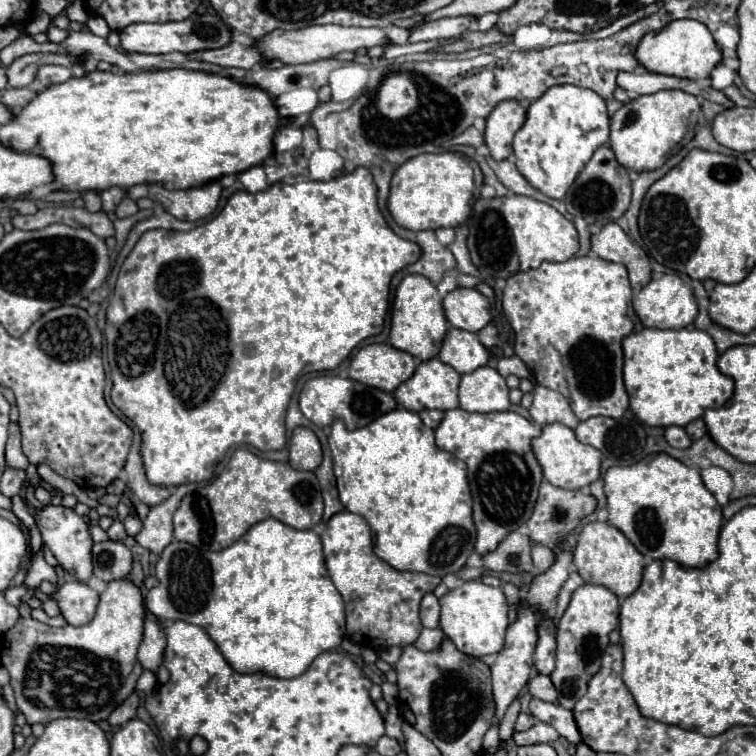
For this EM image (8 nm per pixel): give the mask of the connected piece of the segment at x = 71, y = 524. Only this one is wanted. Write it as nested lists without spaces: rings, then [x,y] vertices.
[[[48,505],[36,515],[36,523],[42,533],[44,545],[58,559],[66,575],[70,575],[80,583],[88,583],[88,579],[92,577],[92,537],[90,537],[90,527],[84,523],[84,519],[76,515],[72,509],[66,509],[62,505],[60,507]]]

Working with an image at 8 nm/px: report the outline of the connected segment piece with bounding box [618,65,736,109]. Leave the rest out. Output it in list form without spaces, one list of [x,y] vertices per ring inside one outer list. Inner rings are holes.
[[[639,65],[632,73],[620,73],[618,75],[618,87],[626,89],[626,91],[634,91],[638,95],[646,95],[646,93],[656,93],[662,89],[682,89],[690,95],[702,95],[704,99],[716,101],[726,109],[736,107],[732,99],[728,99],[722,91],[716,91],[708,85],[700,85],[698,81],[690,81],[690,79],[680,79],[680,77],[668,77],[668,75],[660,75],[660,73],[649,73],[644,67]]]

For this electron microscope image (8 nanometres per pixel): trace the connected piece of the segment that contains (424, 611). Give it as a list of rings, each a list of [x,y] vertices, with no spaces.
[[[426,593],[420,605],[420,621],[424,627],[438,627],[438,617],[440,617],[438,599],[432,593]]]

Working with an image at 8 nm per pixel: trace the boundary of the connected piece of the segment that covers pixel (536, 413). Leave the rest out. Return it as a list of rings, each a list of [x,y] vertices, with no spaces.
[[[536,385],[534,403],[528,411],[530,411],[530,417],[534,419],[534,423],[538,423],[538,425],[558,421],[558,423],[568,425],[570,429],[576,429],[576,425],[580,423],[578,417],[572,413],[568,399],[562,397],[558,391],[552,391],[542,385]]]

